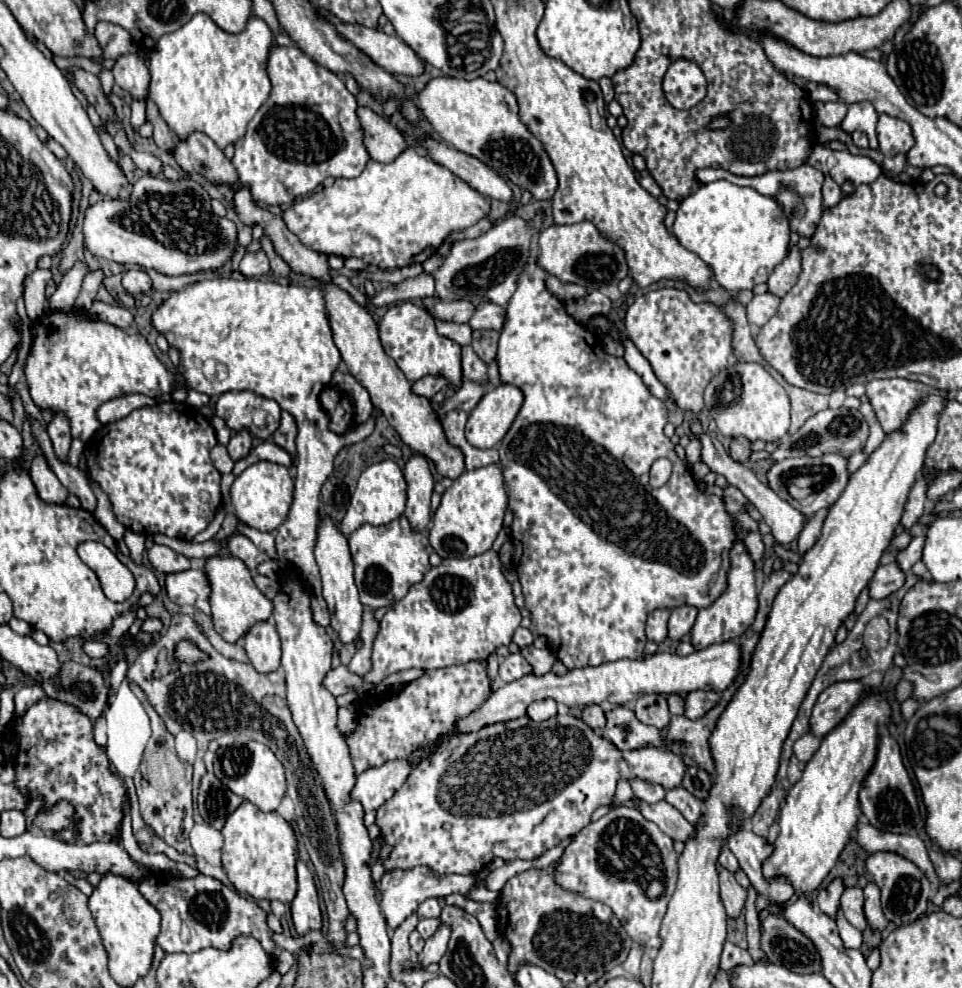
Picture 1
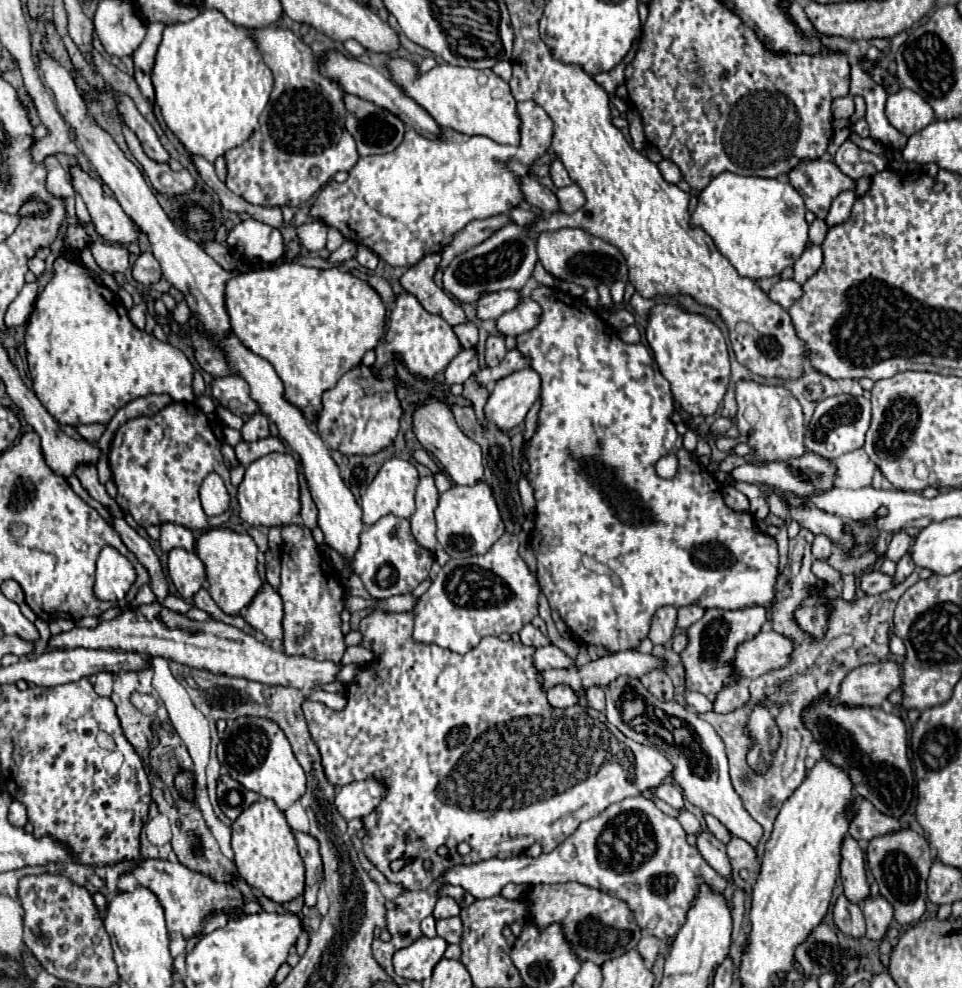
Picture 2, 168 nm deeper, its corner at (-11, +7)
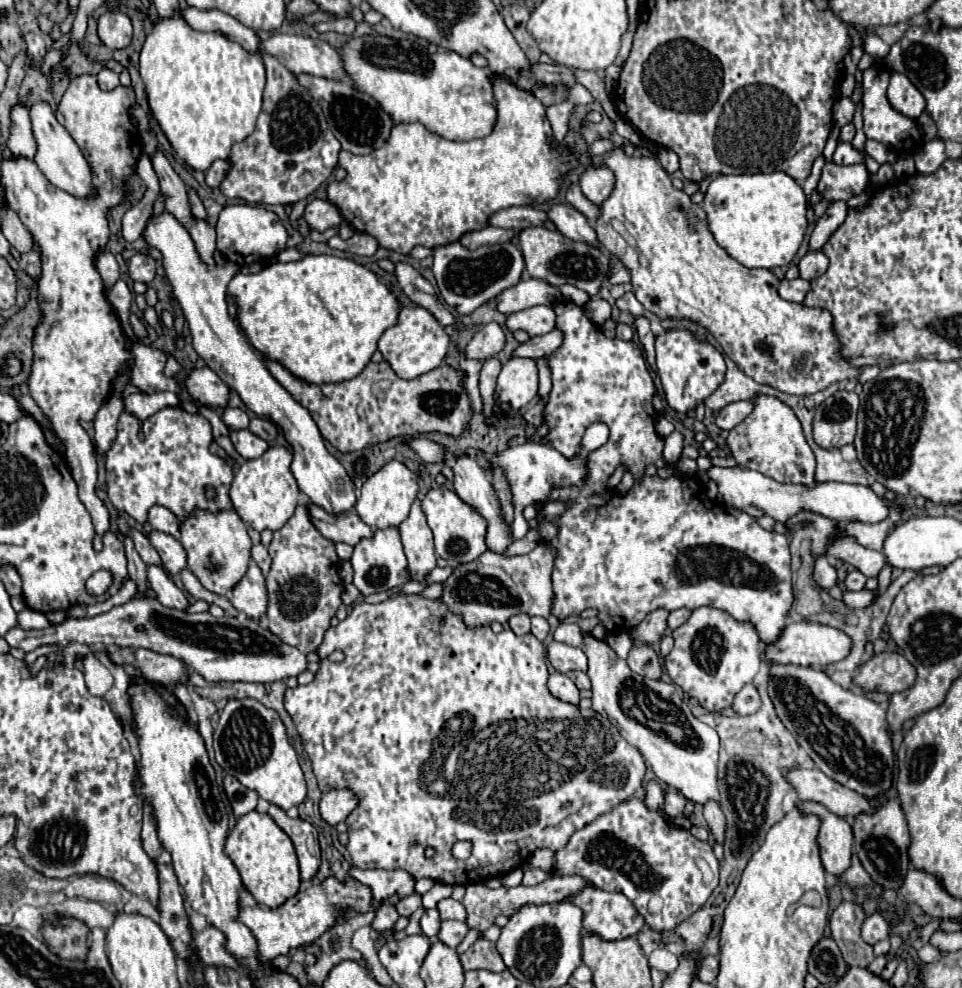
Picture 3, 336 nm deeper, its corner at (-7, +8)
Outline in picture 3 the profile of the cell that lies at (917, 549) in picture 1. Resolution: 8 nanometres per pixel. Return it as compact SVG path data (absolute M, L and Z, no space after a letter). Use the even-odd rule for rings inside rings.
M862 589L862 591L856 591L856 593L852 593L852 591L848 591L848 593L844 593L844 603L848 605L848 607L852 607L852 609L864 609L864 607L868 607L874 599L876 599L876 595L878 595L878 591L874 589L874 591L868 591L868 589Z

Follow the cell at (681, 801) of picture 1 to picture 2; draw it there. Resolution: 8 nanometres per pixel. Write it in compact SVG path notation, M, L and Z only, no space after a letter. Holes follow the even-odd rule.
M706 814L704 816L706 818L706 824L708 824L708 828L710 828L710 832L720 840L720 842L728 842L730 840L730 832L726 830L726 826L720 822L720 820L716 820L714 816L710 816L710 814Z

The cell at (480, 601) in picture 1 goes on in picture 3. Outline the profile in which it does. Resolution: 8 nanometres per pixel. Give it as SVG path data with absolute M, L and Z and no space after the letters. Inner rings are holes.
M538 543L538 547L526 555L506 555L488 549L476 561L454 567L452 575L442 583L440 601L450 609L450 613L462 617L464 625L470 629L490 625L492 621L504 625L518 613L548 617L552 607L552 563L554 549L546 543Z

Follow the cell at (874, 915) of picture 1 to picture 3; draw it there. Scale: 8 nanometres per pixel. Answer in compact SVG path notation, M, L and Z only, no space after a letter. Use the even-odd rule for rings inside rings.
M876 911L876 913L872 913L872 915L866 917L866 921L862 925L862 939L868 945L878 943L880 939L888 939L888 923L882 917L880 911Z

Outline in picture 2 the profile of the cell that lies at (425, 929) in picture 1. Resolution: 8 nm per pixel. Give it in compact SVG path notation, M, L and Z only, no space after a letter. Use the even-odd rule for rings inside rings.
M454 916L454 918L446 918L446 920L438 920L436 930L438 930L438 936L444 938L448 944L458 944L464 928L462 928L462 920Z

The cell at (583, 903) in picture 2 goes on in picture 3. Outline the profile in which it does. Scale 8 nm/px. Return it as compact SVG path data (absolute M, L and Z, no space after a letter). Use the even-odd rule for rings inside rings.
M586 885L580 893L570 895L564 901L570 901L570 903L578 905L584 913L584 919L582 919L584 931L592 933L592 935L598 935L604 941L622 941L626 937L636 935L644 927L644 919L640 917L640 913L636 913L634 905L622 893L608 893L608 891L596 889L592 885Z

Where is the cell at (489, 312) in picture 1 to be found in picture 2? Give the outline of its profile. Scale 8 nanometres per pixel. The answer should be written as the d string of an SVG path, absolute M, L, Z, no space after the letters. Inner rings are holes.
M531 277L525 286L520 290L522 294L522 300L520 304L502 314L496 324L498 324L498 330L504 334L504 336L518 336L518 334L524 334L528 330L532 330L536 326L536 322L540 322L540 304L534 302L530 295L532 291L537 287L538 282L534 277Z

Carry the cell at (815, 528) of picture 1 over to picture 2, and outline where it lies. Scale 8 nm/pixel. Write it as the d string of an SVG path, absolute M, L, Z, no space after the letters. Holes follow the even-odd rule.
M818 534L812 544L812 554L816 560L828 560L828 556L832 554L832 542L826 536Z

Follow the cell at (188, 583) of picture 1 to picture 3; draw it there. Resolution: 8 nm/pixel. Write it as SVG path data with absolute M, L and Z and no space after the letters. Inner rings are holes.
M152 531L152 533L148 533L148 539L154 545L154 549L160 553L162 567L170 575L178 575L182 569L186 569L186 551L172 535Z

